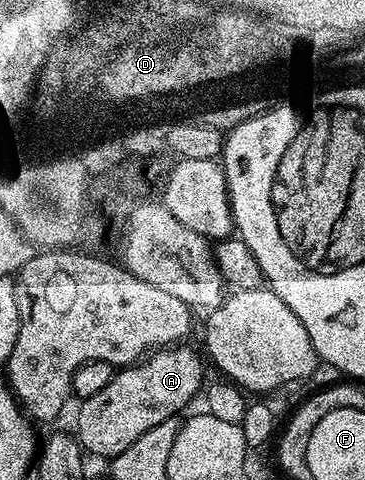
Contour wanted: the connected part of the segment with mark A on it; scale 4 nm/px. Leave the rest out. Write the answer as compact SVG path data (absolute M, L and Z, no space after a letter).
M187 346L160 348L134 366L120 367L105 390L78 405L77 435L84 453L110 458L121 454L121 450L129 450L145 430L153 430L153 426L165 422L165 418L179 416L198 392L200 395L205 384L204 357L183 347Z

